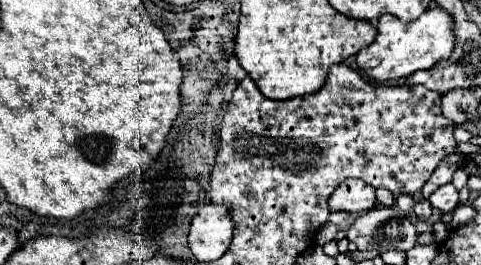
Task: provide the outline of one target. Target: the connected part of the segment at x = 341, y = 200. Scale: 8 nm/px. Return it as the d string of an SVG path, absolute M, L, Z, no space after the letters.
M350 178L334 190L330 196L330 212L348 212L348 214L358 214L358 212L368 212L376 206L376 196L374 188L366 186L366 182Z

